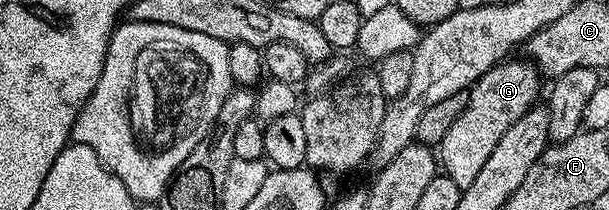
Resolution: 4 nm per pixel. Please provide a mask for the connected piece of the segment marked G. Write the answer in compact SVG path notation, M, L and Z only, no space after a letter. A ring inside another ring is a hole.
M506 60L492 66L483 76L469 87L469 99L459 112L455 124L447 128L447 136L439 144L439 166L445 175L459 187L467 187L475 175L487 164L487 156L495 152L495 144L503 140L503 132L519 120L528 110L532 110L541 94L543 75L532 61L513 62ZM441 150L441 154L440 154Z

